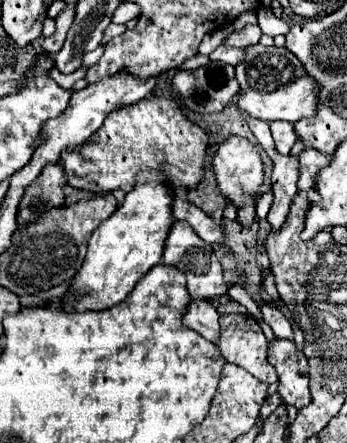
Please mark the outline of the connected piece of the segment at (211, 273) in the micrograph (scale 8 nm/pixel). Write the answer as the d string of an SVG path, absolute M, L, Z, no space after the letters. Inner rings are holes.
M175 222L171 226L169 236L165 240L165 248L163 248L163 264L173 266L185 274L187 292L193 298L215 298L215 296L227 292L227 284L223 282L223 268L221 268L219 256L215 254L211 244L207 244L205 240L201 240L193 232L193 228L187 222Z

